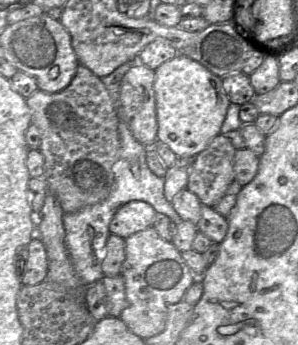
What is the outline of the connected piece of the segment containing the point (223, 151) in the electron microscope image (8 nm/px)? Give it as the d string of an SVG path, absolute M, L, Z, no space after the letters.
M219 134L194 157L186 188L199 198L202 205L214 207L235 180L235 153L231 141Z

